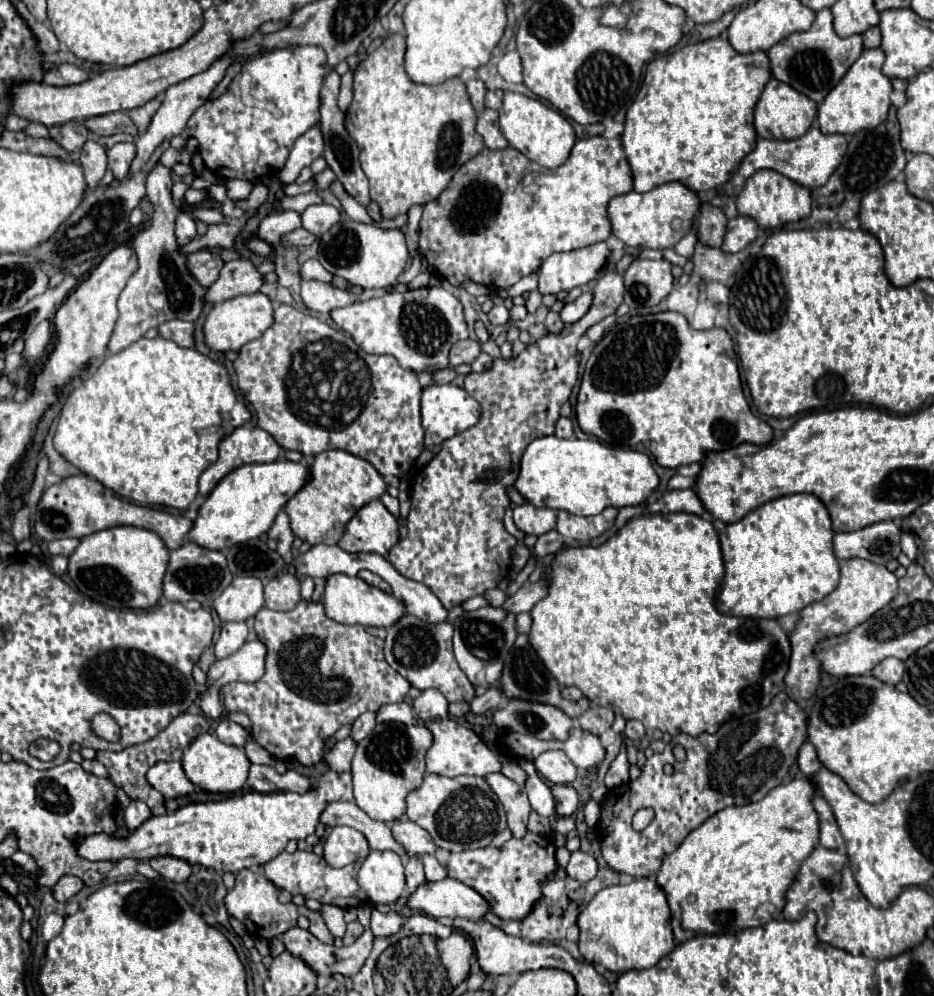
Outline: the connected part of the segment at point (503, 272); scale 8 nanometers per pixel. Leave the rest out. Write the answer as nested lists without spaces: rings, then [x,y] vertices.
[[[597,135],[579,139],[567,163],[557,169],[539,167],[511,145],[503,151],[483,149],[453,175],[447,189],[435,201],[423,205],[419,249],[451,285],[475,281],[487,287],[491,285],[493,289],[509,289],[521,277],[537,271],[551,253],[573,251],[605,241],[611,235],[607,203],[611,197],[629,193],[631,189],[633,175],[619,137],[605,139]]]

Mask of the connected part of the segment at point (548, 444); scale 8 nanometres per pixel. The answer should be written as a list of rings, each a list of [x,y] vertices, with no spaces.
[[[539,437],[523,453],[517,491],[535,507],[565,509],[573,515],[599,515],[605,507],[629,507],[645,503],[657,489],[659,477],[645,453],[615,449],[597,439]]]

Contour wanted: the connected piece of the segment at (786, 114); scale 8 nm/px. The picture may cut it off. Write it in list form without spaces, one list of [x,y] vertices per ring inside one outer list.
[[[771,79],[755,107],[755,129],[757,135],[763,139],[795,139],[807,133],[807,129],[813,125],[817,117],[817,103],[811,101],[807,95],[795,91],[791,85],[781,83],[777,79]]]

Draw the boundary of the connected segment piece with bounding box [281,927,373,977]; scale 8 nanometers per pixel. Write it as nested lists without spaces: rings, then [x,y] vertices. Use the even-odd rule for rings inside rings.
[[[291,927],[287,933],[281,935],[281,941],[285,943],[291,955],[301,957],[315,973],[319,975],[341,973],[345,977],[351,977],[363,967],[365,959],[369,957],[373,946],[373,933],[365,929],[365,933],[353,945],[335,947],[321,943],[307,929]]]

